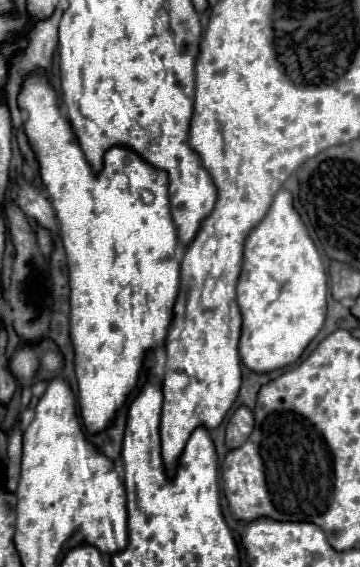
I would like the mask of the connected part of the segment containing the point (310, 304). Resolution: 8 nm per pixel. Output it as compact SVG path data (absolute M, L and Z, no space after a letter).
M286 190L276 194L264 220L244 244L244 264L238 280L238 306L242 312L240 358L256 374L266 374L294 364L326 318L328 280L320 254L292 206Z

